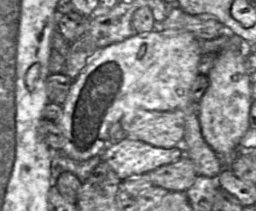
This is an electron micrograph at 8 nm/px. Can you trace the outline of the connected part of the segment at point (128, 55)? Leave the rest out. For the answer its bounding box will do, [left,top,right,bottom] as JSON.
[52,29,224,179]

